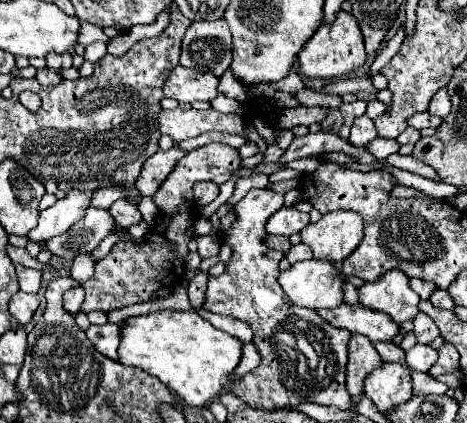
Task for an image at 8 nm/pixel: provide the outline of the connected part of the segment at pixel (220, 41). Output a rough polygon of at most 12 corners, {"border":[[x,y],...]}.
{"border":[[224,19],[194,21],[180,63],[216,77],[230,67]]}

